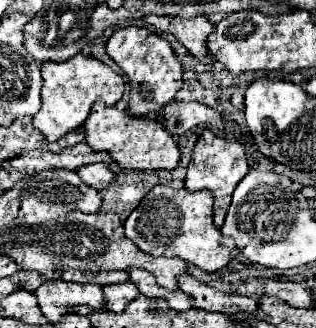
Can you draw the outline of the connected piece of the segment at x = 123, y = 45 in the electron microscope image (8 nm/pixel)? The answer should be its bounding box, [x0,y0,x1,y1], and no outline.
[107,26,183,116]

